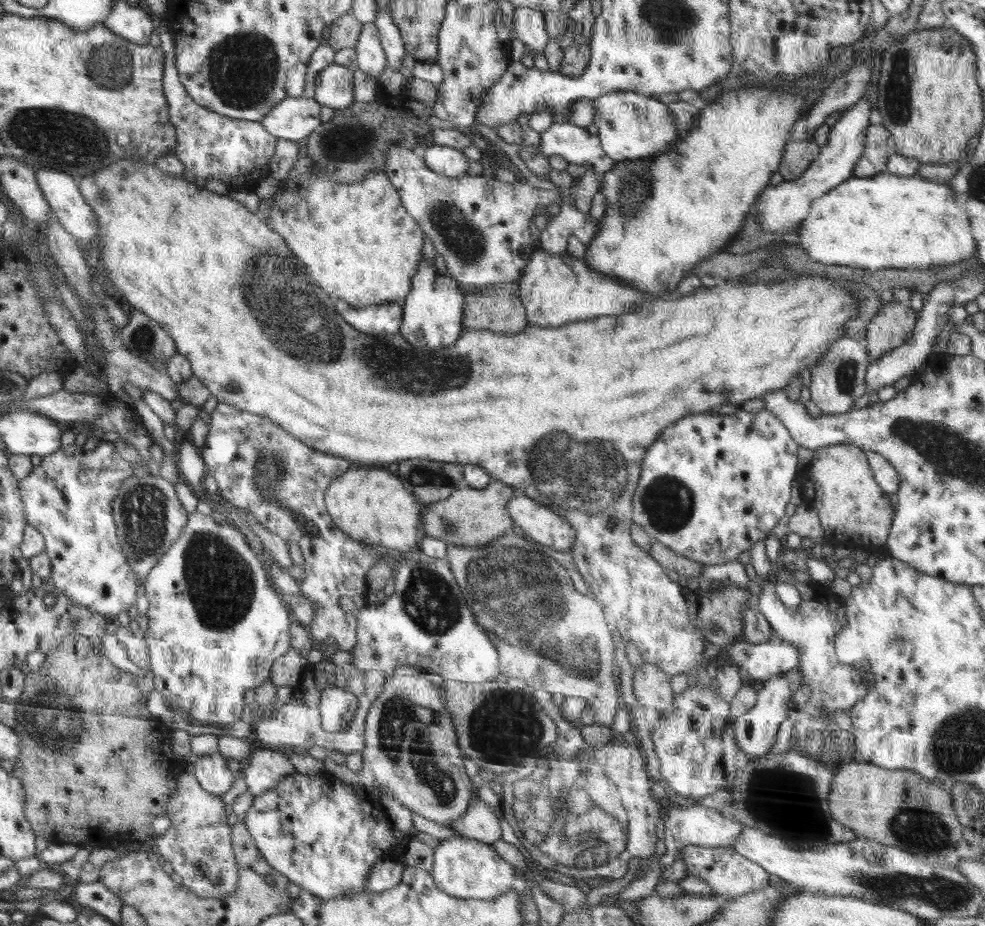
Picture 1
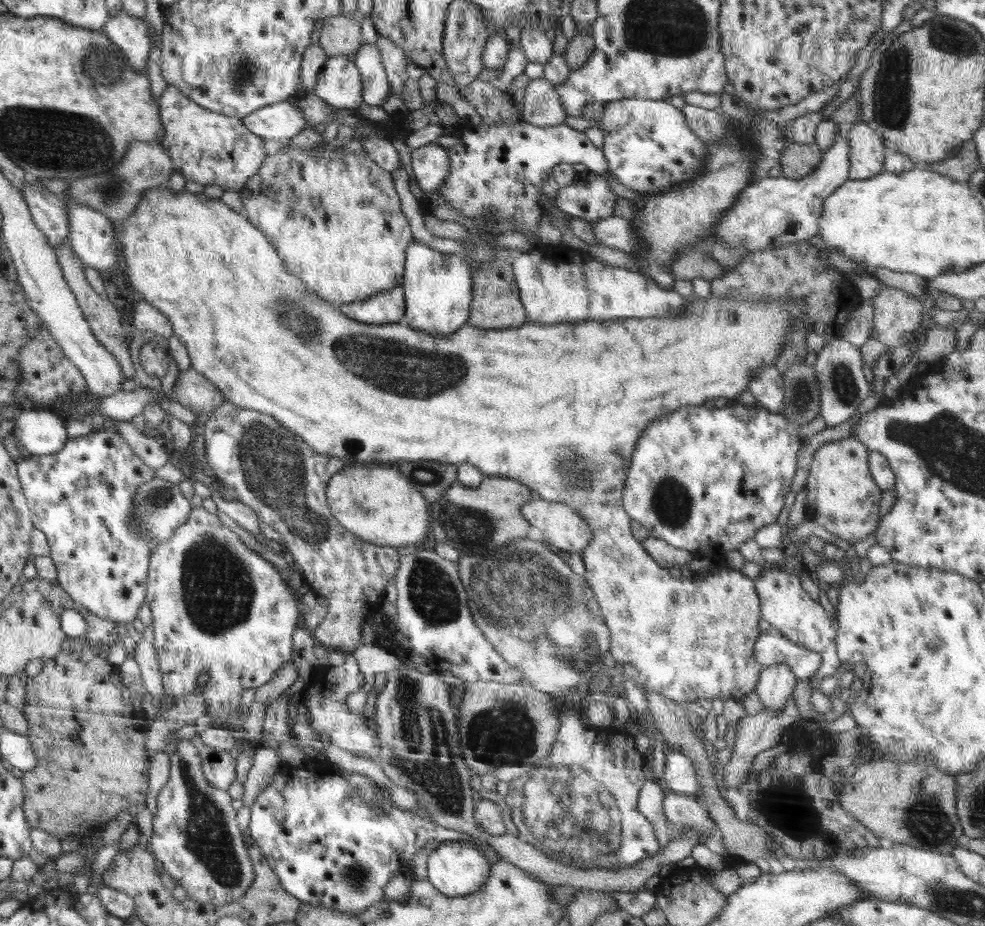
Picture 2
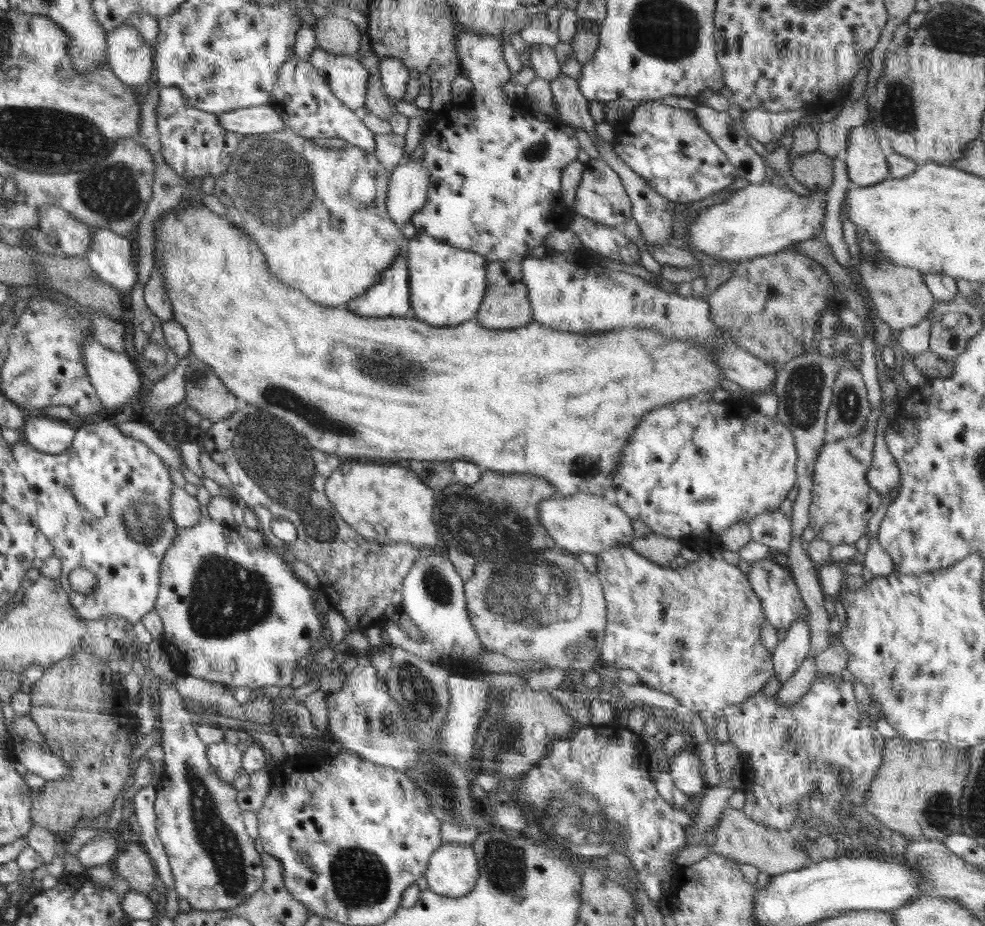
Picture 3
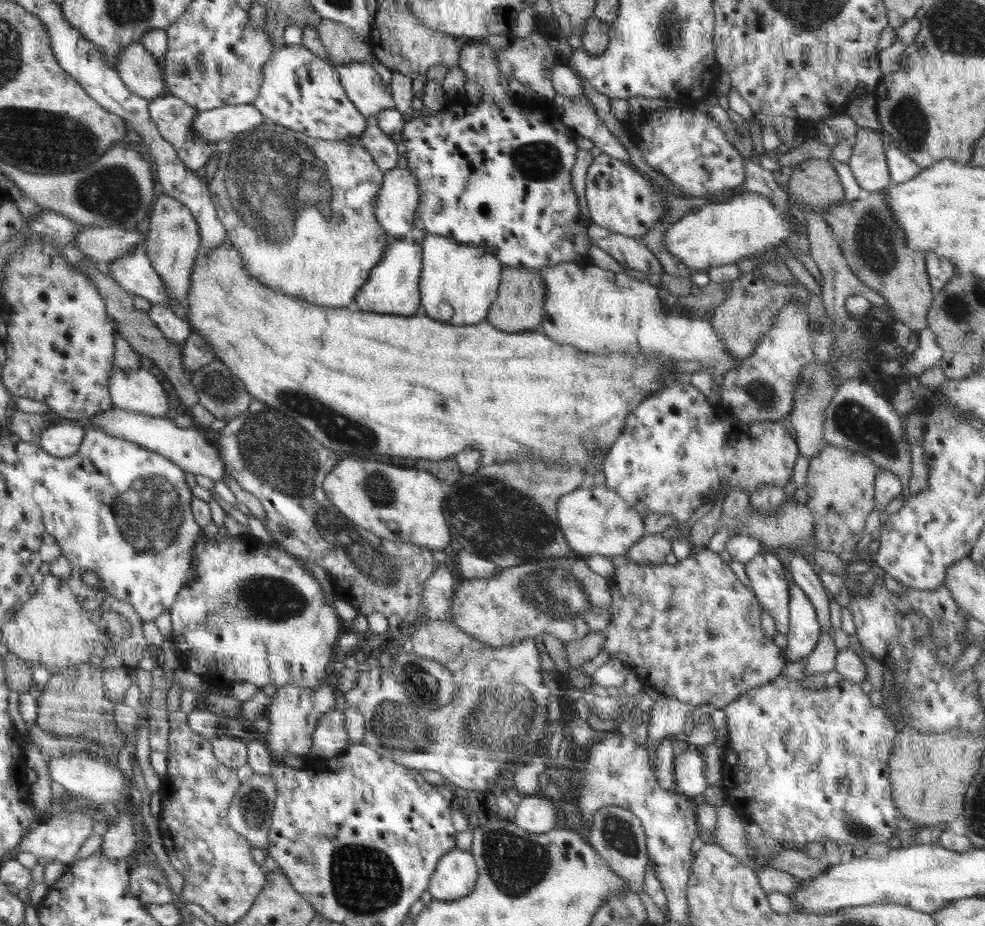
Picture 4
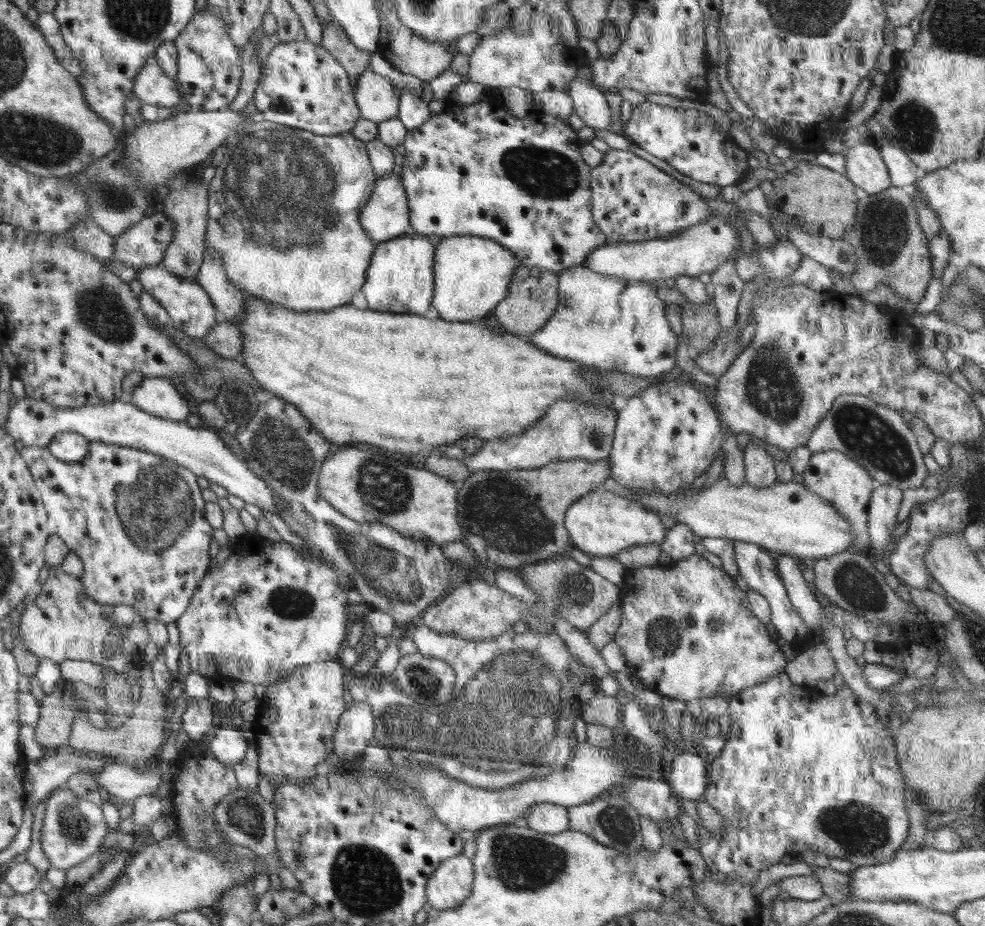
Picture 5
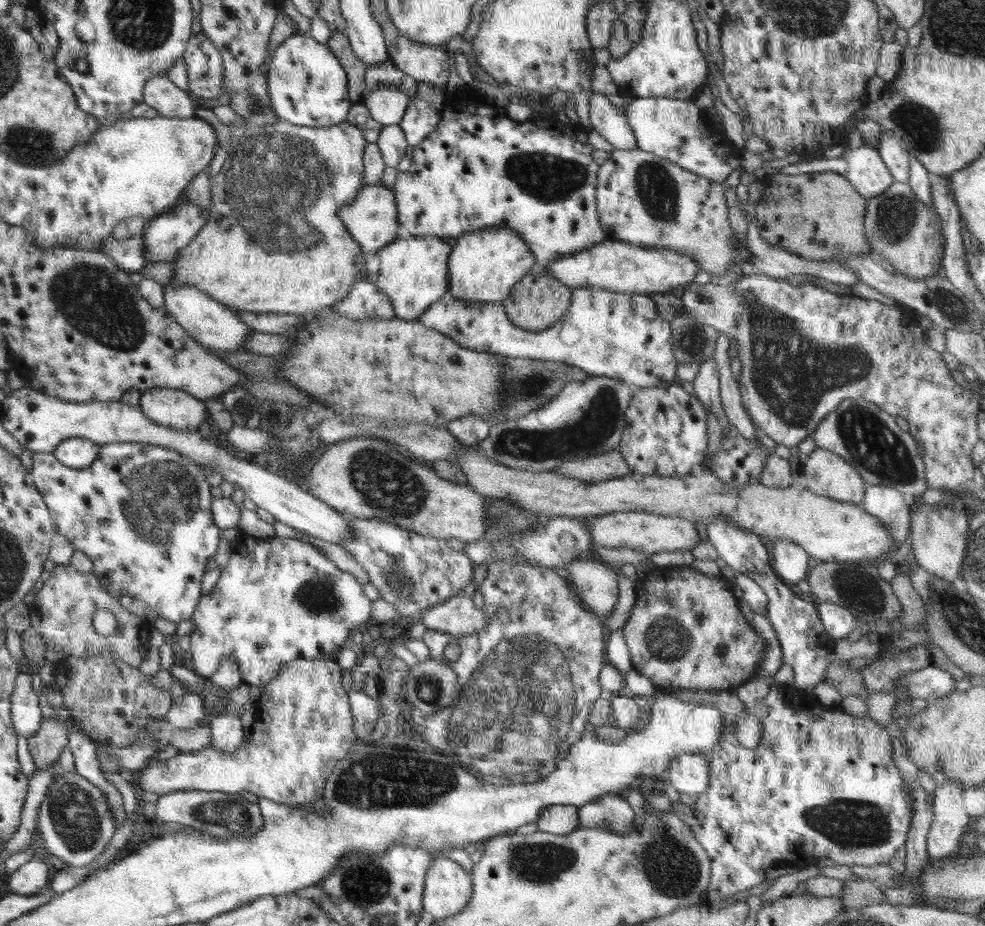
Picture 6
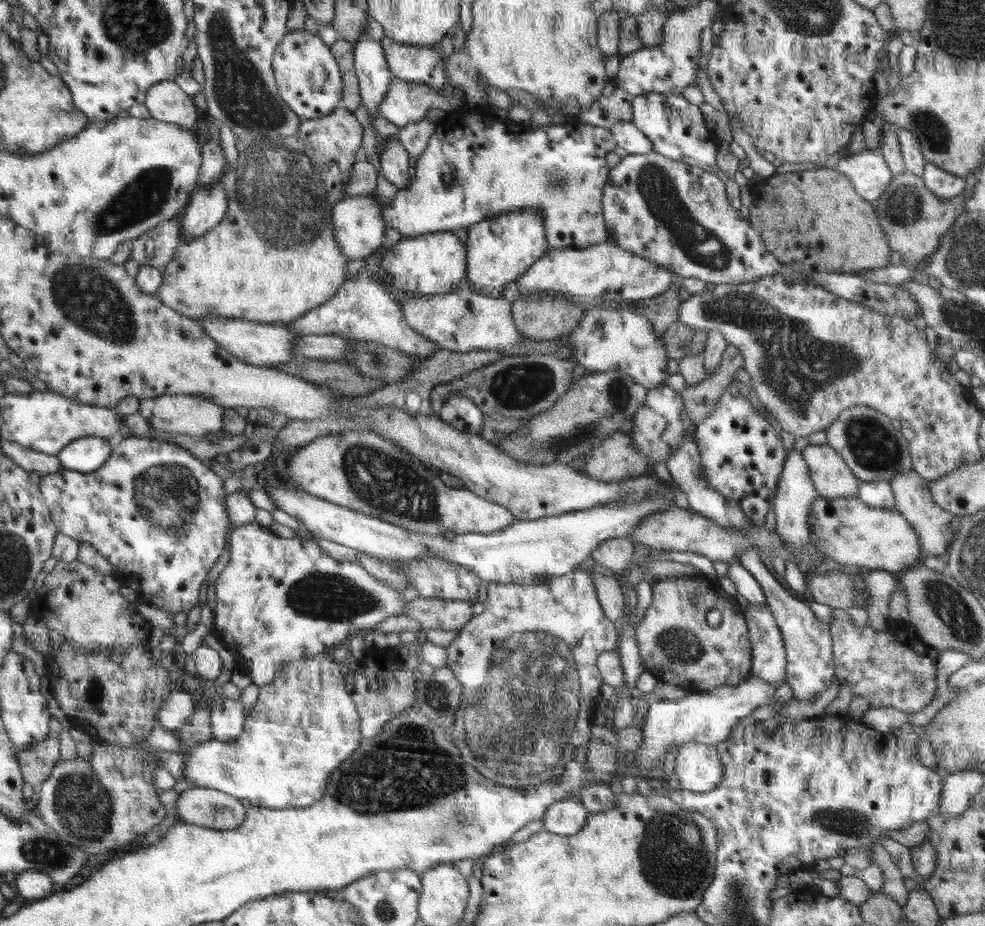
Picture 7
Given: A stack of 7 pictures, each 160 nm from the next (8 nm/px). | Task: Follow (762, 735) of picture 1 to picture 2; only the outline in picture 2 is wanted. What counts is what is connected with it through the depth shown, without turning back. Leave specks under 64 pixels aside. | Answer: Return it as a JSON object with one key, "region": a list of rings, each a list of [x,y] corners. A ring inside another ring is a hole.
{"region":[[[774,664],[762,669],[754,691],[763,704],[763,710],[776,712],[785,707],[797,683],[791,670],[787,664]]]}

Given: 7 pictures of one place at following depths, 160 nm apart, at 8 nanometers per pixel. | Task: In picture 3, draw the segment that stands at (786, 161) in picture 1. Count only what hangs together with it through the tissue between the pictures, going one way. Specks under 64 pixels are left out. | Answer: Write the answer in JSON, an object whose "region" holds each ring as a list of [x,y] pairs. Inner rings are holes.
{"region":[[[818,150],[807,152],[794,159],[790,172],[800,184],[810,190],[827,190],[833,181],[833,159]]]}

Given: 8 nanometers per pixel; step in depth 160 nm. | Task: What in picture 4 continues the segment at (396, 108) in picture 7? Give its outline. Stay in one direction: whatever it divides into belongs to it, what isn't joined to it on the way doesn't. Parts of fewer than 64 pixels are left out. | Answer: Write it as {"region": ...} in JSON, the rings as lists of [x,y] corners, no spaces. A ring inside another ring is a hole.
{"region":[[[371,62],[332,63],[342,81],[347,96],[359,111],[368,118],[388,109],[396,109],[392,92],[382,85],[380,75],[374,71]]]}

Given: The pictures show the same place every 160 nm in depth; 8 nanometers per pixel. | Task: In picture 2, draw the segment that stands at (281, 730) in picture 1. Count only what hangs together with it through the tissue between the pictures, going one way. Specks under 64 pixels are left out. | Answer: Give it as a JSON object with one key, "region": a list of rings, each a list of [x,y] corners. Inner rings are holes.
{"region":[[[346,654],[345,662],[339,666],[318,666],[314,679],[303,690],[304,706],[310,717],[312,729],[319,733],[326,742],[352,752],[355,756],[370,758],[377,761],[380,756],[380,741],[376,734],[374,720],[375,702],[378,692],[374,688],[367,697],[364,710],[351,712],[346,705],[348,694],[357,692],[364,684],[364,675],[360,672],[356,659],[351,654]]]}

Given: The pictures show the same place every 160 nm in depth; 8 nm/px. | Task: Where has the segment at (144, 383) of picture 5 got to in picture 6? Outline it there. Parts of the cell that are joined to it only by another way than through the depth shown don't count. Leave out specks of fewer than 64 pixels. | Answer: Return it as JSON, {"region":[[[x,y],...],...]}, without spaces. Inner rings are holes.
{"region":[[[157,387],[143,392],[138,406],[148,418],[168,429],[196,430],[208,418],[206,402],[179,389]]]}

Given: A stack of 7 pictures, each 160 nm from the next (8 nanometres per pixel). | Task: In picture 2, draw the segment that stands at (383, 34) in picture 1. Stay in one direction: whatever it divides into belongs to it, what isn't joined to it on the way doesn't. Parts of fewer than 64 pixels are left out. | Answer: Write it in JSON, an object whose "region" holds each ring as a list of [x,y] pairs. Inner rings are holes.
{"region":[[[378,37],[375,45],[380,52],[380,60],[387,74],[391,93],[400,96],[404,82],[408,79],[406,66],[409,61],[404,56],[402,47],[388,37]]]}

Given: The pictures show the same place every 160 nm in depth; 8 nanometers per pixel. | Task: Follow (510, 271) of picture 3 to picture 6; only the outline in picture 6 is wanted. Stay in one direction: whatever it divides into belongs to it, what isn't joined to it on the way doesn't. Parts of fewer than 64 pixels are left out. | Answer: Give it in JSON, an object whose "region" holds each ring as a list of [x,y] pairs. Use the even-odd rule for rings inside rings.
{"region":[[[538,269],[532,273],[531,270],[516,284],[508,298],[501,301],[508,319],[518,328],[526,331],[542,332],[548,330],[568,312],[570,308],[572,292],[564,284],[556,282],[556,278],[548,276],[546,272]]]}

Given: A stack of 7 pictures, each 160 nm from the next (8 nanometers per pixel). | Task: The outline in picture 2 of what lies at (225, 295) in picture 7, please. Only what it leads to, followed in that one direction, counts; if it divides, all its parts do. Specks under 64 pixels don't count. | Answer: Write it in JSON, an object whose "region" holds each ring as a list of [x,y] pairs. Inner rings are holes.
{"region":[[[283,147],[274,155],[267,153],[259,171],[254,176],[251,176],[245,187],[238,190],[238,192],[243,198],[244,210],[246,210],[248,220],[260,228],[268,237],[268,240],[275,245],[284,265],[287,266],[288,272],[296,272],[296,276],[300,276],[308,284],[308,288],[312,288],[320,296],[324,296],[324,300],[332,300],[337,305],[352,303],[370,299],[370,297],[378,295],[383,291],[402,286],[402,276],[406,275],[404,273],[404,258],[407,258],[407,249],[413,241],[412,232],[410,232],[408,220],[402,214],[400,198],[396,194],[396,188],[394,188],[394,182],[392,182],[390,174],[388,174],[387,169],[376,164],[366,154],[344,154],[342,148],[335,148],[331,152],[324,151],[324,153],[319,153],[315,149],[308,152],[299,148]]]}

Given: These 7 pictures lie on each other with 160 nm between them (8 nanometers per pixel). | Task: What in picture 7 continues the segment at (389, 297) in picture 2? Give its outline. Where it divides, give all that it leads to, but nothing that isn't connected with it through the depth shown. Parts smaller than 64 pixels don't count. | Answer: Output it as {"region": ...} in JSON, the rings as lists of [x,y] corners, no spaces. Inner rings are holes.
{"region":[[[436,232],[417,237],[401,238],[395,245],[384,252],[384,270],[388,272],[388,281],[402,293],[416,293],[416,295],[446,295],[458,291],[461,280],[468,276],[466,265],[466,246],[454,232]]]}

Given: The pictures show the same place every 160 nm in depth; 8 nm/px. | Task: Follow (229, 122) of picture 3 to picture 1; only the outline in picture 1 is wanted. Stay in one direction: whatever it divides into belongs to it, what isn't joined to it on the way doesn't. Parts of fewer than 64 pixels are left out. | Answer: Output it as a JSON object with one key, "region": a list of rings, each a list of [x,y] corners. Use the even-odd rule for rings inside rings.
{"region":[[[288,97],[276,104],[260,122],[276,138],[294,142],[312,134],[322,123],[320,106],[314,99]]]}

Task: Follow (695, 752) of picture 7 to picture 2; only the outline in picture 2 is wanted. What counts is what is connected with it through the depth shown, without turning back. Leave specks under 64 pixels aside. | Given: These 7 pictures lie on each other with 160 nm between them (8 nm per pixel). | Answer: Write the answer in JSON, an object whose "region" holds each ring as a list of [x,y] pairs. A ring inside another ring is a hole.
{"region":[[[676,748],[666,749],[666,764],[663,767],[664,780],[674,793],[695,796],[699,793],[699,780],[692,762]]]}

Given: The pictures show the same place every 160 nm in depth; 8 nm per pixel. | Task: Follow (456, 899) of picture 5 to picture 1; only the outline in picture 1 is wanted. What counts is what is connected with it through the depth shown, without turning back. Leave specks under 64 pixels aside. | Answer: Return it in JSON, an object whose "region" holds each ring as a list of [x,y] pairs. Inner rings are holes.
{"region":[[[466,837],[440,841],[440,845],[434,849],[434,864],[430,874],[440,890],[462,899],[492,900],[508,892],[516,880],[512,864],[504,861],[491,843]]]}

